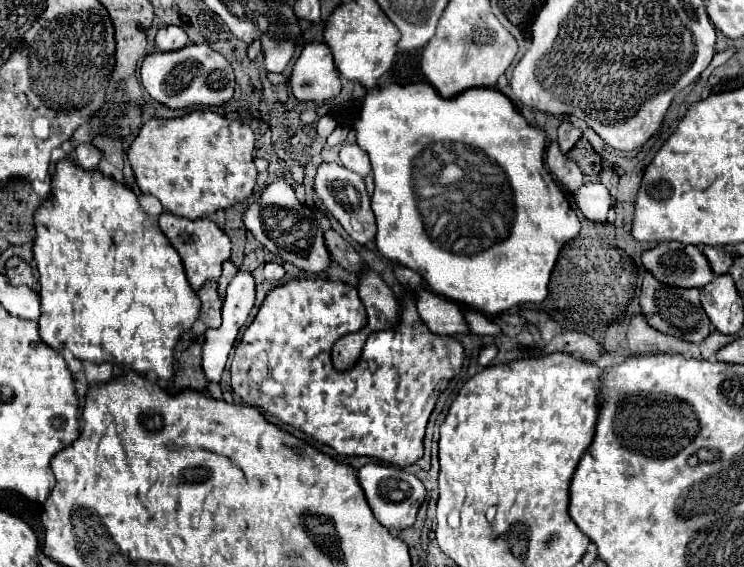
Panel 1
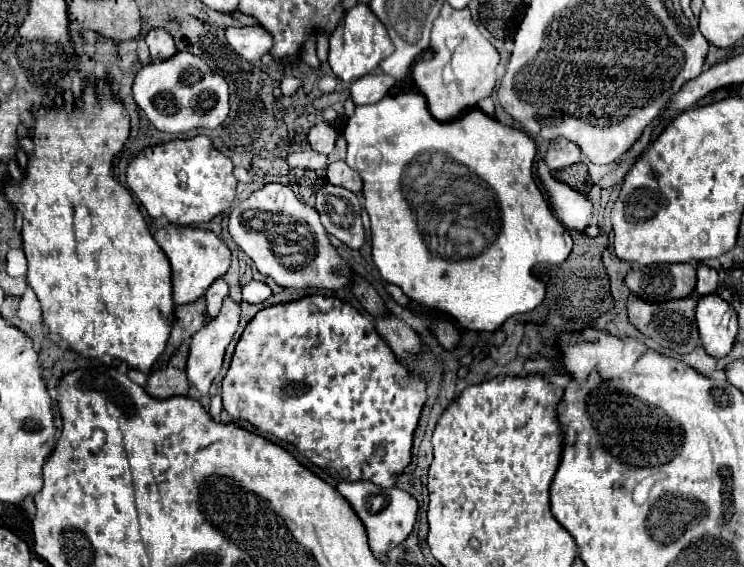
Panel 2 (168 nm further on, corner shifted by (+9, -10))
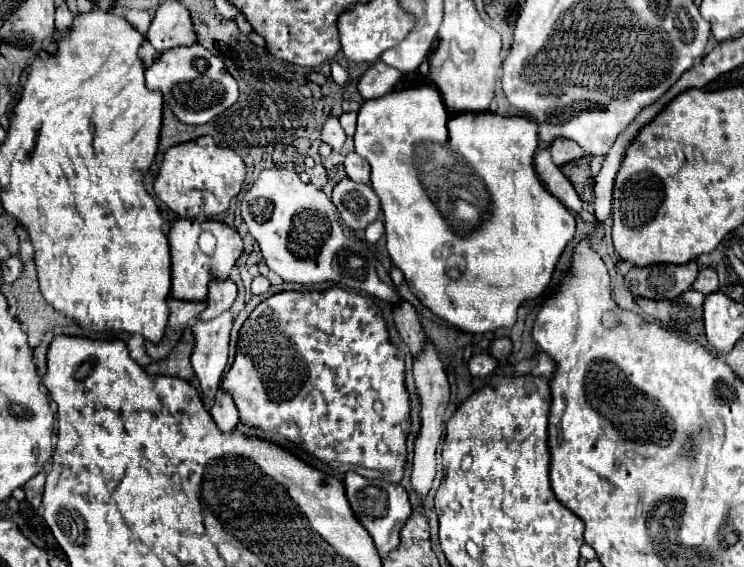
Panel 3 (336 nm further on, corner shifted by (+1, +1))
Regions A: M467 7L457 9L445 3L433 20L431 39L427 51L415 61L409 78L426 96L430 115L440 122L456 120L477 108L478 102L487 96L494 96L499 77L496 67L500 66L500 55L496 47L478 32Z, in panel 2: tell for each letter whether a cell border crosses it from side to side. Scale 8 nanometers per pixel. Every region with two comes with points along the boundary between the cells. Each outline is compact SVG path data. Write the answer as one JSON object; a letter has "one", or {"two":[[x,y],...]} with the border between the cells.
{"A":"one"}

